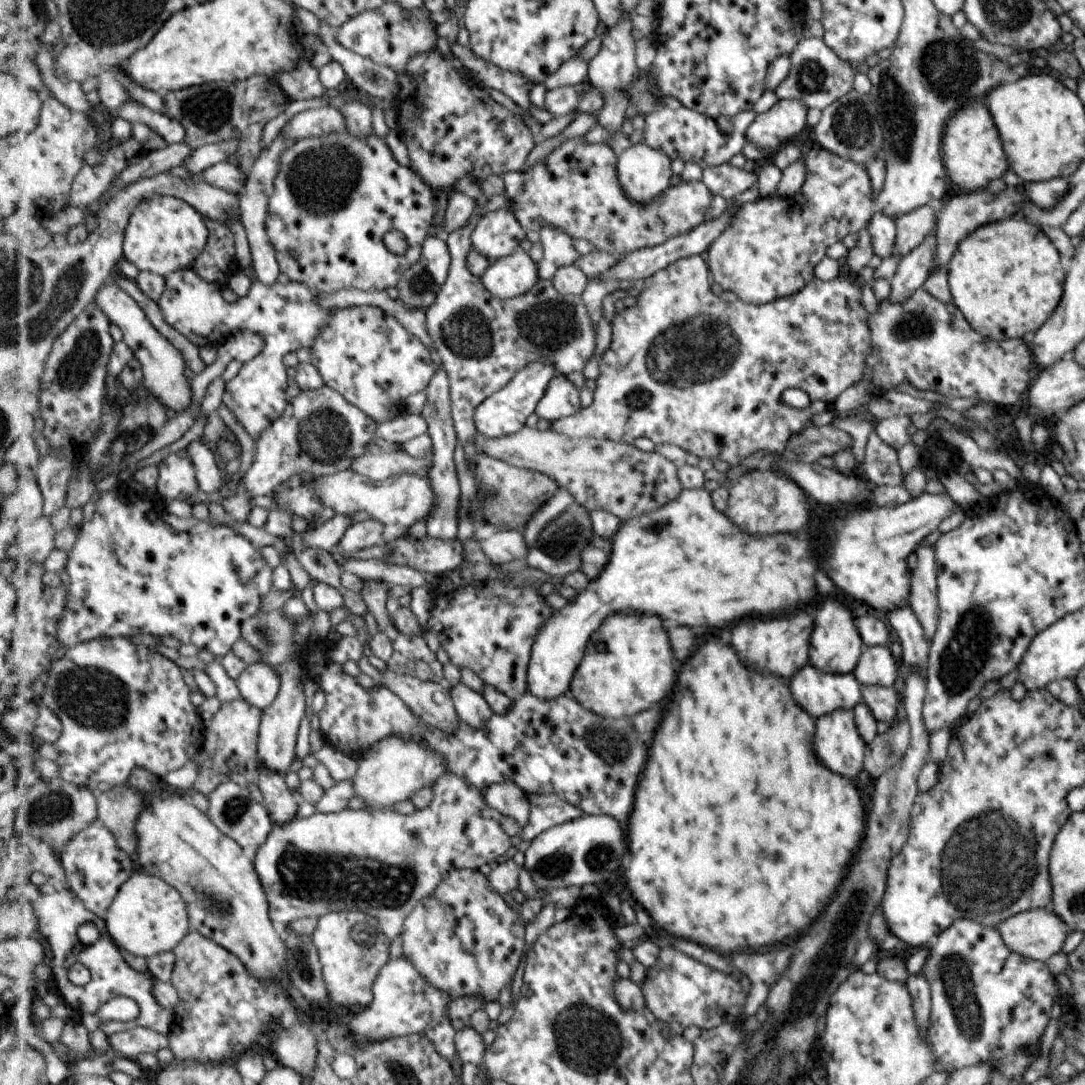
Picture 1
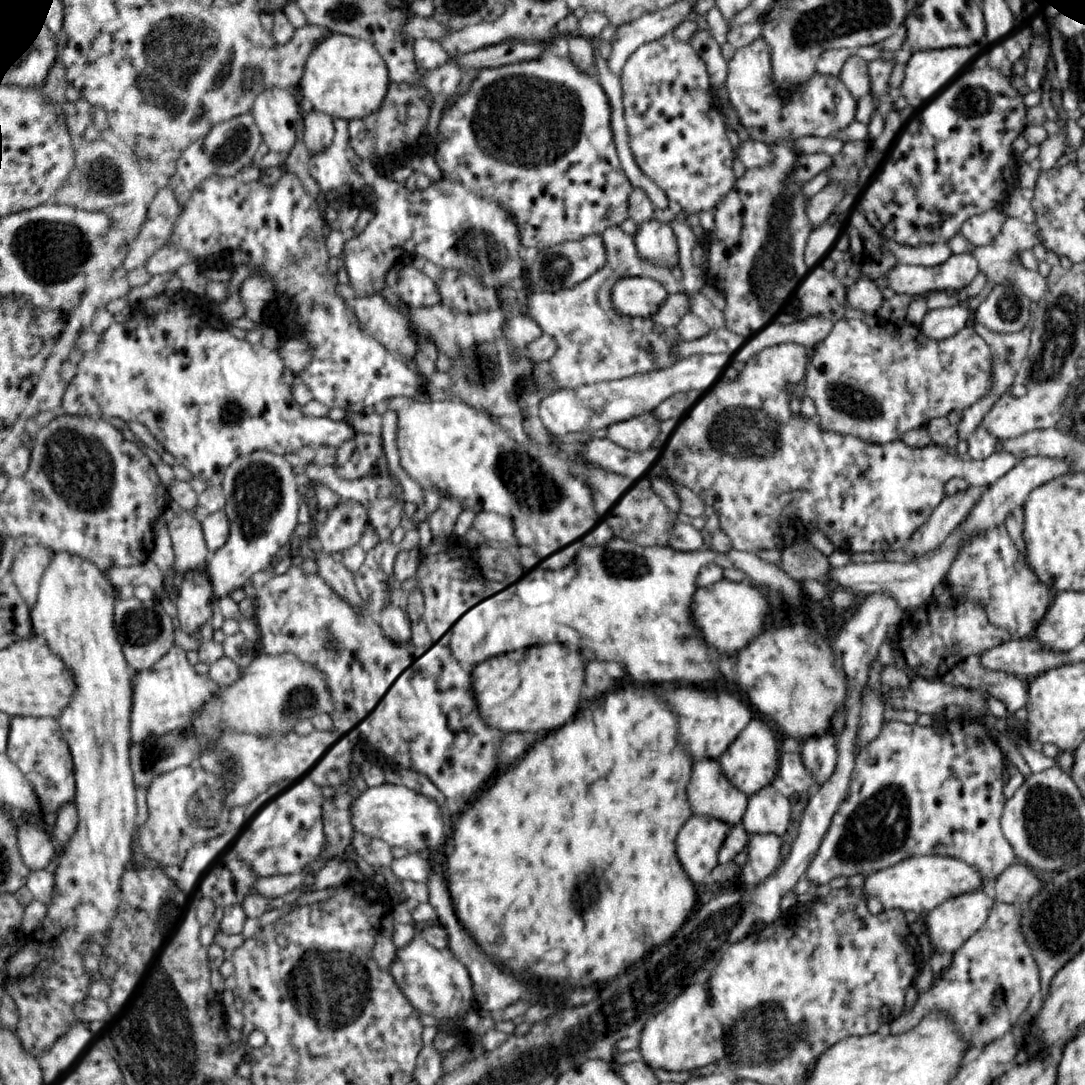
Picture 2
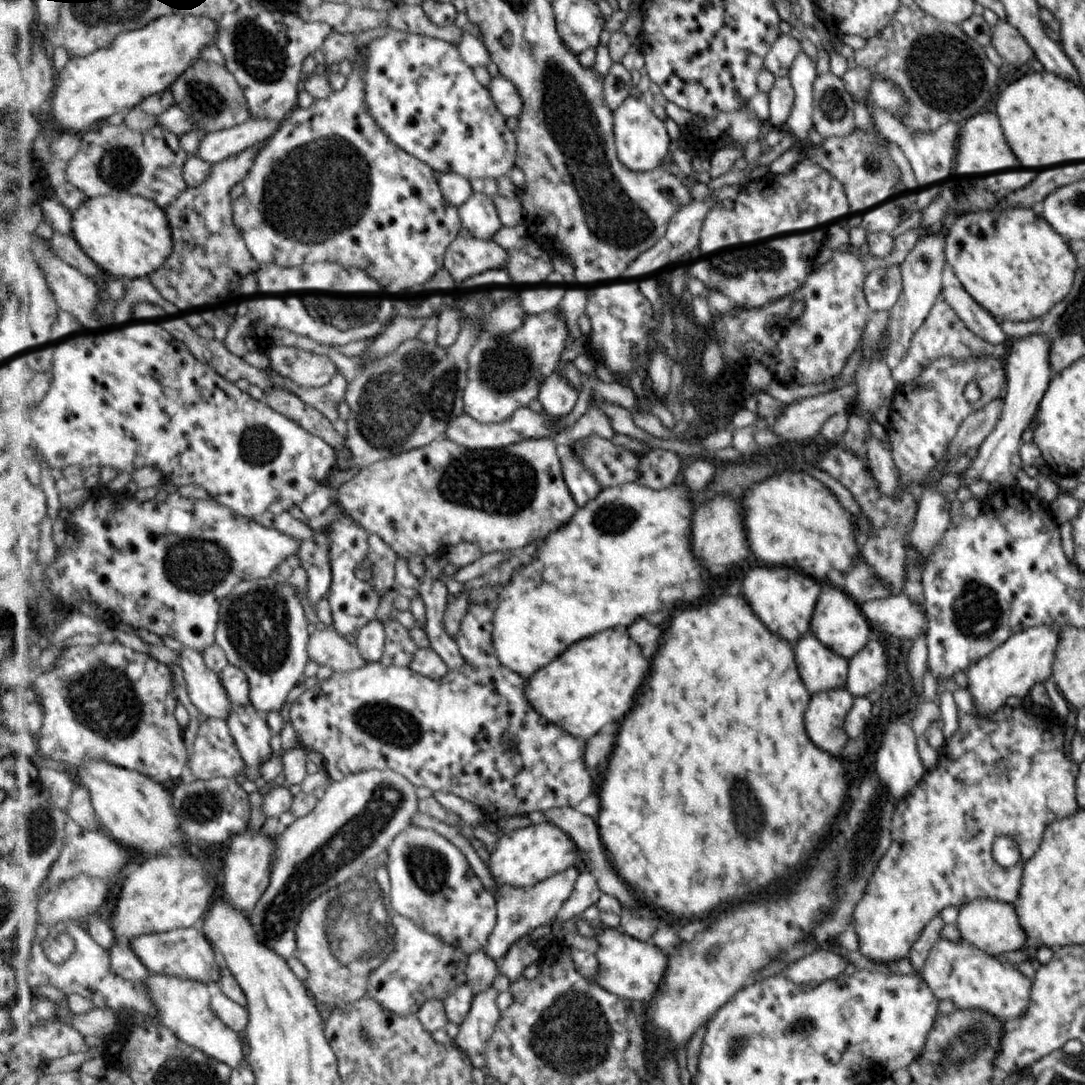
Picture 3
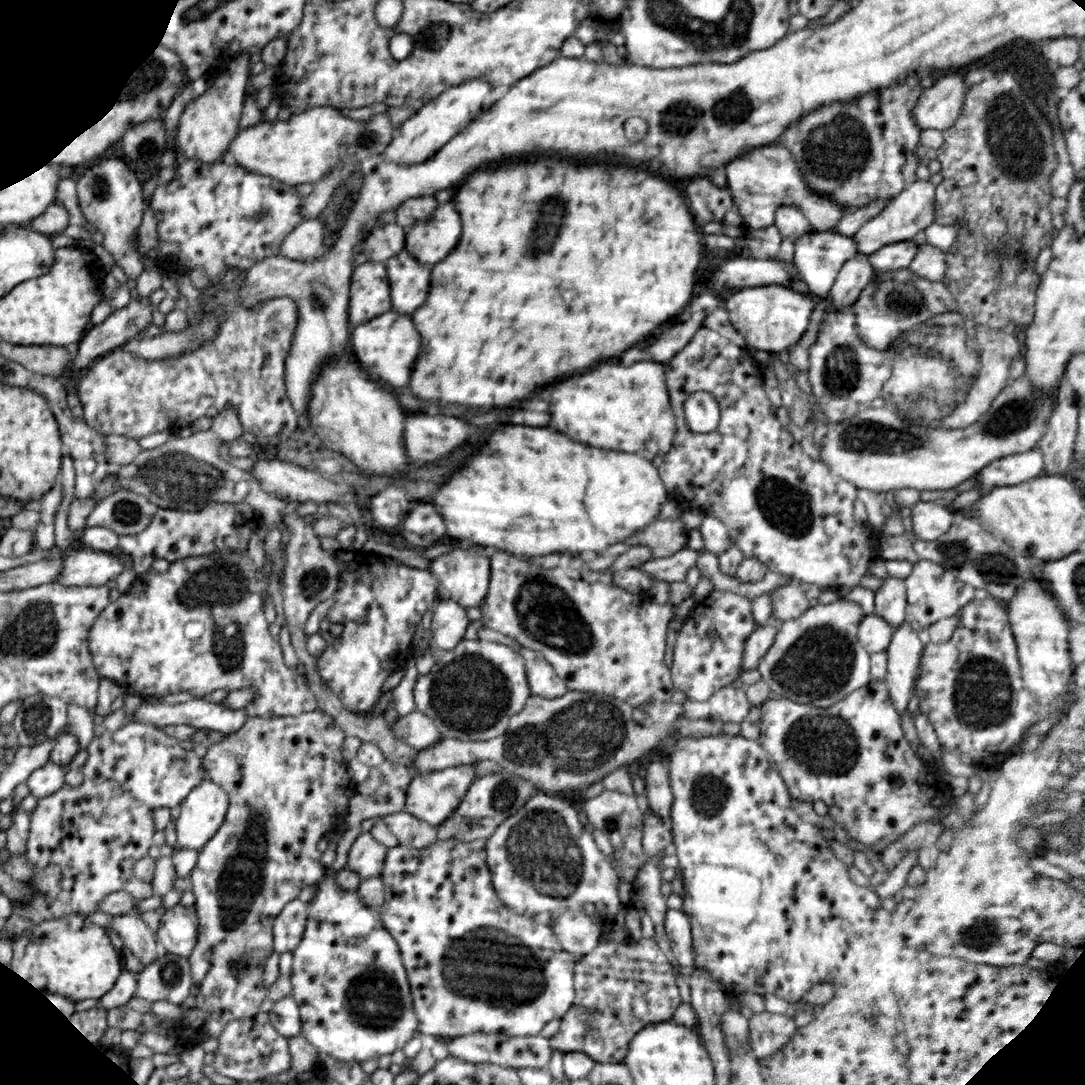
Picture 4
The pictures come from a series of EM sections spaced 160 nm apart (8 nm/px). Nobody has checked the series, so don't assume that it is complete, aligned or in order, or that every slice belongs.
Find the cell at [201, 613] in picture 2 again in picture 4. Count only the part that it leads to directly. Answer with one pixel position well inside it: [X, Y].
[889, 599]

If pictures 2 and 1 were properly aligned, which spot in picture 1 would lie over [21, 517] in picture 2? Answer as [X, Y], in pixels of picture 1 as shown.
[68, 770]

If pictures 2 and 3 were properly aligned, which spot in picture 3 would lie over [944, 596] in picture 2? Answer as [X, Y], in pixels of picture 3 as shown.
[921, 388]

